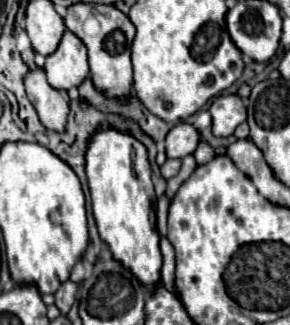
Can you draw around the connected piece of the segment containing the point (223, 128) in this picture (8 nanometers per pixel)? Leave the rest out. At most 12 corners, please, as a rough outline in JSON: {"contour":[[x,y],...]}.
{"contour":[[237,94],[215,98],[209,112],[215,136],[231,136],[247,120]]}

